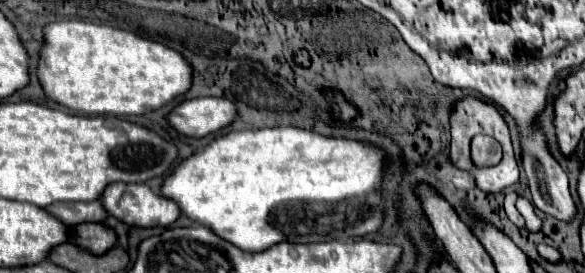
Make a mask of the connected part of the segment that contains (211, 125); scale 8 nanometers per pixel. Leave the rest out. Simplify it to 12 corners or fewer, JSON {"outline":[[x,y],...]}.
{"outline":[[227,98],[181,102],[169,124],[185,136],[203,138],[237,118]]}

